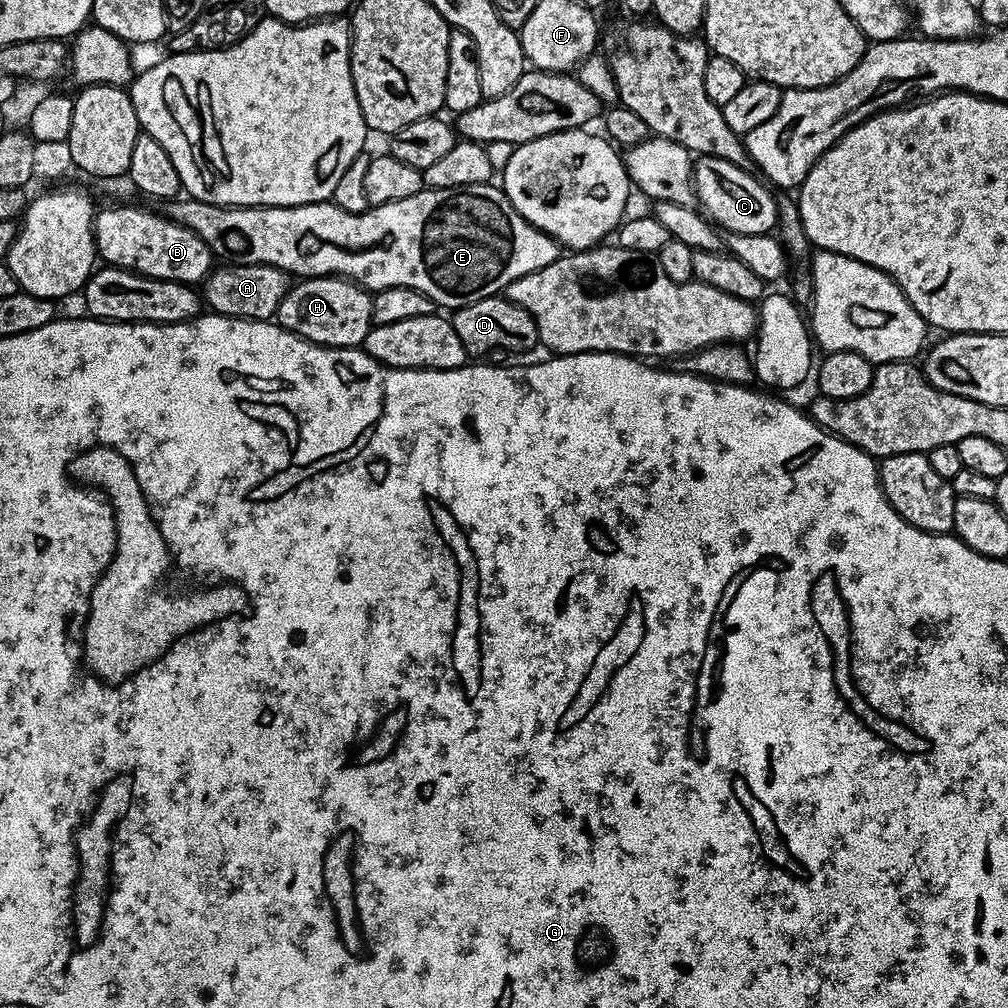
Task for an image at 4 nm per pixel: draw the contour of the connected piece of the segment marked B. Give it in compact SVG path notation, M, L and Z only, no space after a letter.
M132 204L104 208L101 212L99 209L92 218L97 257L105 265L125 268L128 272L137 272L139 276L199 285L214 267L212 251L202 242L202 238L198 238L198 234L194 234L194 230L156 212L148 208L135 208Z

